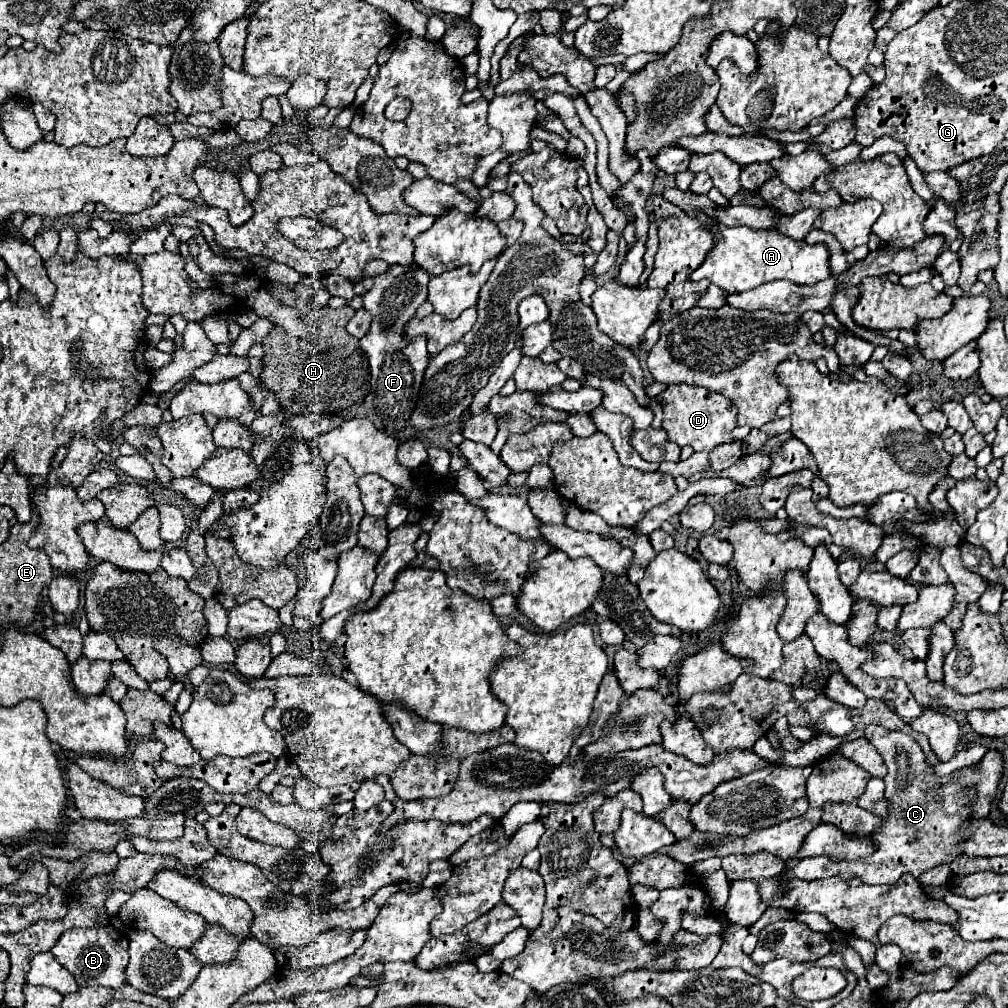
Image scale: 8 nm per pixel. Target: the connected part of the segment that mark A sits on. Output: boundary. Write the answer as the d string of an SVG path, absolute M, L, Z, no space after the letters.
M720 225L720 235L722 239L714 243L704 263L690 275L692 281L708 279L728 293L744 293L774 279L788 279L792 283L812 285L830 277L828 247L824 243L808 245L804 241L784 237L782 233L774 233L772 229L758 231L750 227L726 225Z

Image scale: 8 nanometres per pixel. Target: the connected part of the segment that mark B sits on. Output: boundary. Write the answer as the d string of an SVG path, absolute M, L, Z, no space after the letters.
M114 927L100 929L68 929L60 935L58 943L52 947L52 955L56 961L68 969L78 985L106 985L106 987L122 987L126 983L124 971L128 965L128 939Z

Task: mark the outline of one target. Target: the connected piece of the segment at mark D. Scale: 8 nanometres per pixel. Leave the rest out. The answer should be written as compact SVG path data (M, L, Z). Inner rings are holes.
M680 383L668 385L666 391L660 393L660 401L664 401L662 427L668 433L668 441L678 447L690 445L694 451L712 451L718 445L734 441L732 429L736 427L736 407L726 397L720 397L720 393Z

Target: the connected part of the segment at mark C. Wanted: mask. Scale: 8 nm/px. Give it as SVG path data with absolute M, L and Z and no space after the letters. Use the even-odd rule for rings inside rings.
M870 725L866 727L866 739L878 749L878 753L884 757L884 763L886 767L890 769L884 777L884 783L886 783L886 791L884 791L884 797L888 797L888 801L892 801L892 813L884 819L884 823L872 831L870 835L856 835L856 837L868 837L874 845L876 845L876 851L868 857L868 861L852 861L852 863L846 863L846 861L832 861L828 857L808 857L808 859L802 859L792 871L784 871L780 877L786 877L786 879L826 879L826 877L840 877L840 879L850 879L850 877L860 877L864 883L870 883L870 885L880 885L880 883L896 883L904 873L912 873L916 879L930 871L932 867L936 865L944 865L944 863L952 863L956 857L960 857L960 845L956 845L956 829L960 829L960 821L970 821L972 819L972 811L968 809L968 805L972 805L972 797L968 797L968 789L960 789L958 785L952 785L952 779L950 775L946 777L938 777L934 773L934 767L926 763L926 757L920 749L920 745L906 733L902 731L890 731L890 729L884 729L880 725ZM898 749L904 749L908 751L910 755L910 771L914 775L914 781L900 793L896 789L896 775L898 775L898 769L896 769L896 751Z

